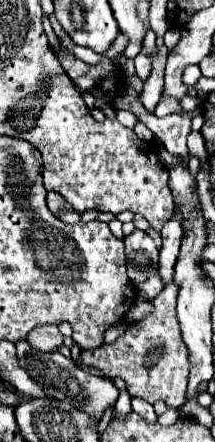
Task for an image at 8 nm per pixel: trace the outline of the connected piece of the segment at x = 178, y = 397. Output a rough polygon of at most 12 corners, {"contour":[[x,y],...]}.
{"contour":[[175,299],[77,365],[123,379],[131,397],[185,403],[189,351]]}

